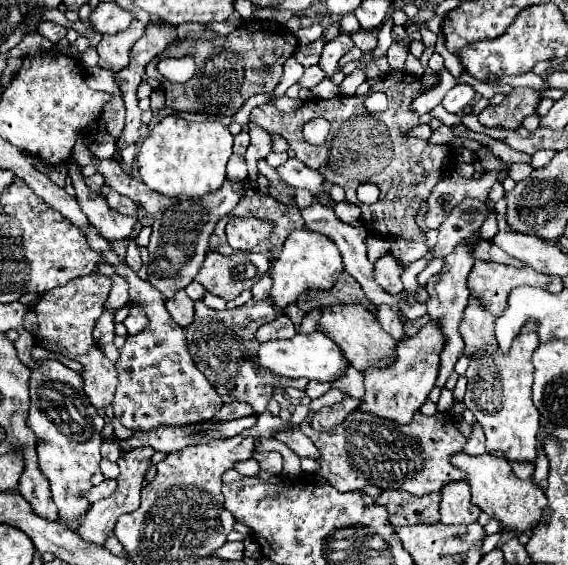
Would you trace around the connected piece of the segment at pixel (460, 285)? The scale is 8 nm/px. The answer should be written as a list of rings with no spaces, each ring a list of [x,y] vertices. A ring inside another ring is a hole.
[[[462,243],[458,245],[448,257],[444,257],[444,267],[442,271],[432,277],[426,285],[426,291],[430,295],[430,301],[426,303],[428,305],[428,315],[430,315],[430,321],[438,323],[442,335],[444,335],[444,349],[440,353],[440,371],[438,371],[438,379],[436,379],[436,387],[444,387],[444,383],[448,381],[450,373],[454,371],[454,365],[456,361],[460,359],[460,355],[464,353],[464,341],[460,337],[460,331],[458,331],[458,325],[460,325],[460,319],[462,319],[462,311],[466,309],[466,303],[468,303],[468,297],[470,297],[470,291],[468,291],[468,273],[472,271],[472,265],[474,265],[474,259],[470,255],[470,243]]]

